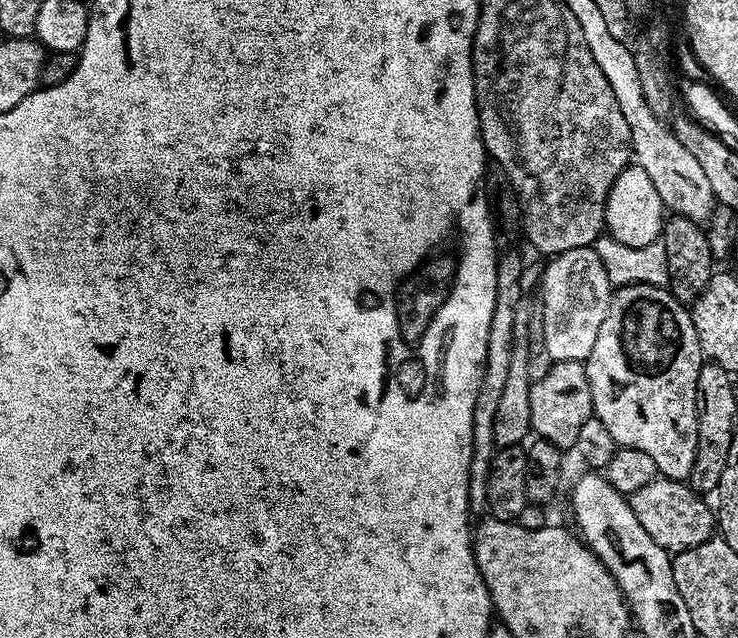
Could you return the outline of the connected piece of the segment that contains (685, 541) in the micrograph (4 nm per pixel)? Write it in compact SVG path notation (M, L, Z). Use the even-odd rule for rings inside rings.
M658 478L654 482L642 486L642 490L634 490L628 497L628 505L634 510L638 523L646 529L646 534L658 542L669 554L684 552L688 548L698 546L702 542L711 539L714 534L714 512L708 509L708 504L703 495L699 492L692 491L687 483L682 480L665 480Z

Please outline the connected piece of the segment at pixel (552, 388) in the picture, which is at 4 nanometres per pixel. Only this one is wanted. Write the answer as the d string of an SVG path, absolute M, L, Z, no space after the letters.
M558 360L553 363L550 371L540 380L532 381L530 390L530 422L532 423L532 432L539 439L550 442L555 448L561 450L575 449L578 442L578 429L586 418L590 418L594 413L592 411L592 399L590 398L590 382L586 378L584 361L582 360Z

